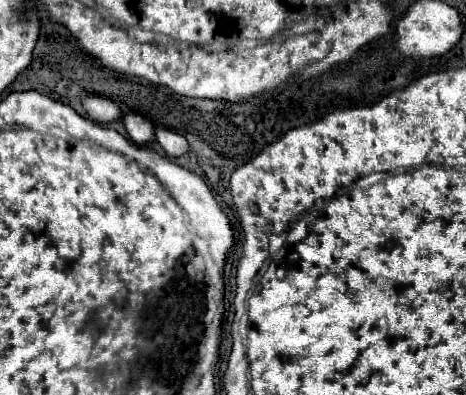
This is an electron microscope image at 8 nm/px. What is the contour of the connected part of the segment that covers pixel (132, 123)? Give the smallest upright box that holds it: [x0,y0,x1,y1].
[124,113,154,145]

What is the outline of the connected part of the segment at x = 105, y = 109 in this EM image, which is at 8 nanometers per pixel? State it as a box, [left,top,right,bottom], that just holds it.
[82,95,120,123]

